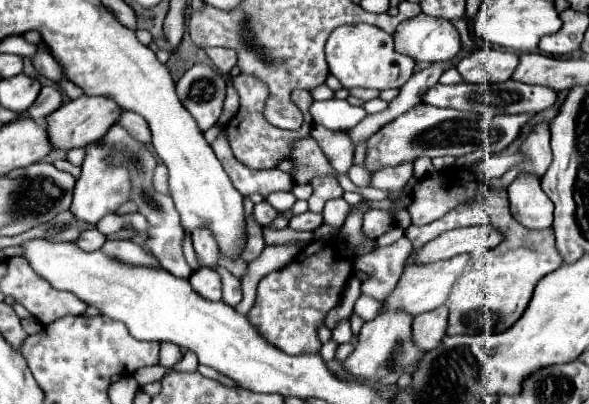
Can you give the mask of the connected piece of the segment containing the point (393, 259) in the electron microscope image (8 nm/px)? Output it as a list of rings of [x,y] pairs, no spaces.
[[[398,239],[390,247],[378,247],[366,255],[360,255],[356,269],[372,273],[372,277],[360,287],[362,295],[368,295],[382,303],[396,287],[404,271],[402,265],[410,255],[410,251],[412,251],[412,243],[408,239]]]

